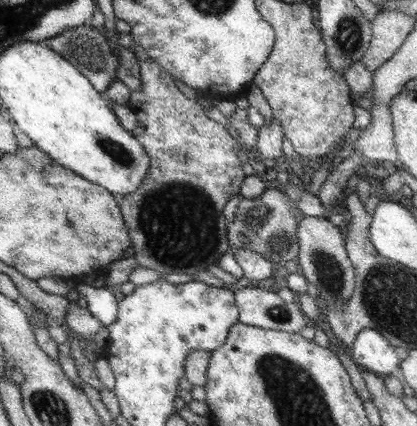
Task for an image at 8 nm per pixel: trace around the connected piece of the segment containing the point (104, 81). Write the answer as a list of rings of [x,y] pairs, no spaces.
[[[89,23],[80,24],[80,26],[72,28],[72,30],[66,30],[66,32],[58,34],[54,38],[48,39],[46,46],[59,56],[62,56],[67,62],[70,62],[76,69],[80,70],[98,91],[104,93],[106,89],[110,88],[110,85],[114,84],[118,60],[112,54],[112,48],[104,40],[104,36],[100,32],[96,32]]]

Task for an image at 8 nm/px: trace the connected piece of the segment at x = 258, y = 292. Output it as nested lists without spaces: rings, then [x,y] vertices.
[[[248,286],[235,291],[241,309],[241,322],[264,330],[298,333],[304,325],[312,324],[299,303],[287,303],[278,293]]]

